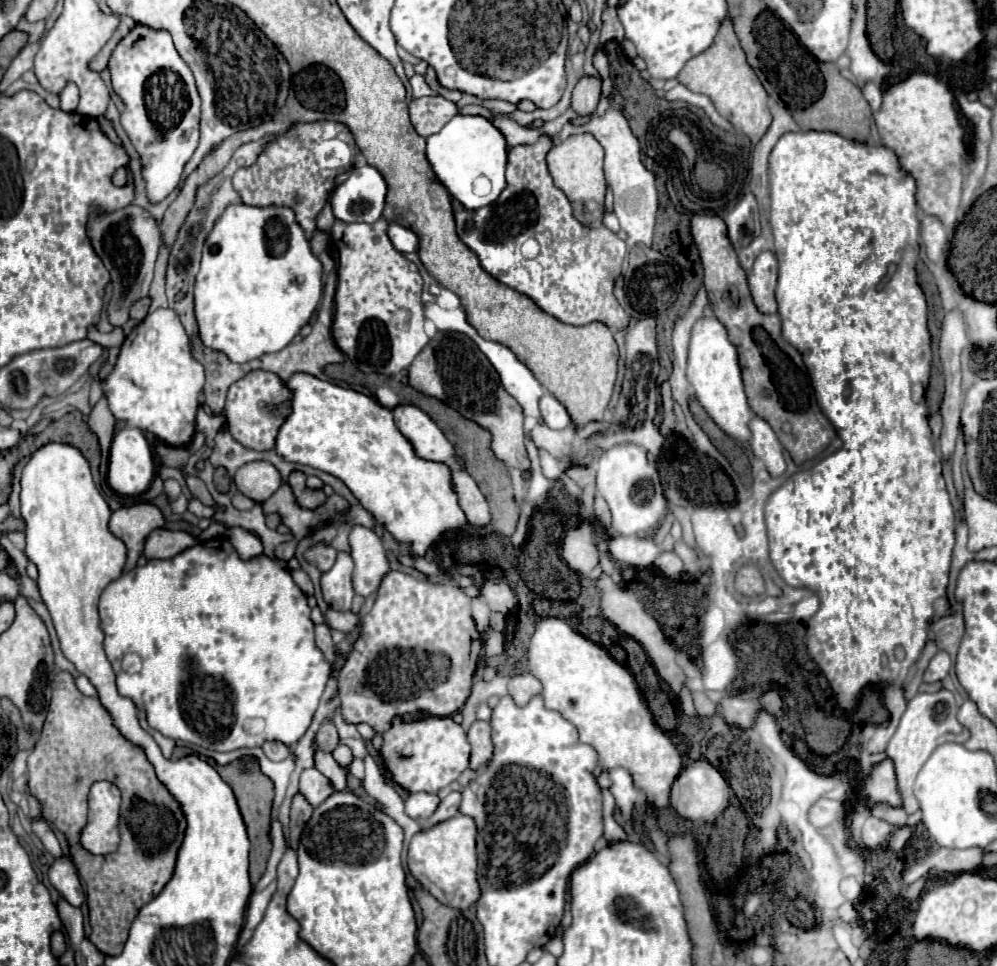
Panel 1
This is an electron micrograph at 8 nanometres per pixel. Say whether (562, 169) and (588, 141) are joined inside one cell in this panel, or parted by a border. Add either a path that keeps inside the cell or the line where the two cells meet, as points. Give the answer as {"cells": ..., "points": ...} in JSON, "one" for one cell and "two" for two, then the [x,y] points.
{"cells":"one","points":[[577,154]]}

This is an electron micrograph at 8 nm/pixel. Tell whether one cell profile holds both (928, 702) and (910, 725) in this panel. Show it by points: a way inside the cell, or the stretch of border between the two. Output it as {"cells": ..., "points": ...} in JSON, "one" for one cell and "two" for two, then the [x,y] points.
{"cells":"one","points":[[914,714]]}

